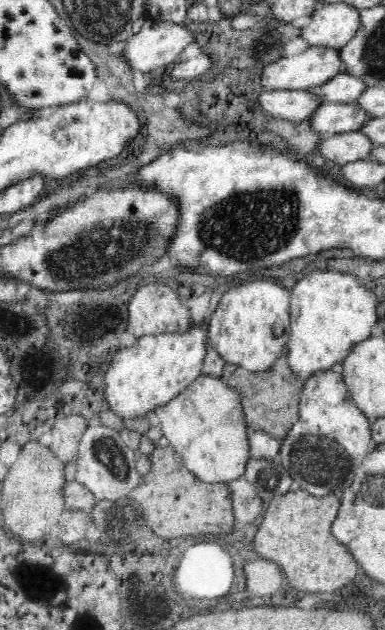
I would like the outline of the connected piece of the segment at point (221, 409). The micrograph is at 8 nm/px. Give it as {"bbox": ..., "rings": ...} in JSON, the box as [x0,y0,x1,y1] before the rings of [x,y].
{"bbox":[151,373,250,483],"rings":[[[202,373],[177,396],[156,406],[151,413],[153,419],[160,425],[163,436],[181,455],[184,466],[202,481],[230,483],[233,479],[243,475],[250,457],[247,434],[250,426],[245,421],[240,395],[235,388],[226,385],[224,380]]]}

